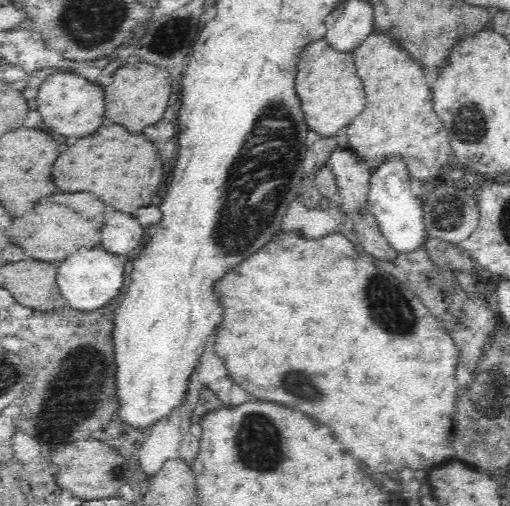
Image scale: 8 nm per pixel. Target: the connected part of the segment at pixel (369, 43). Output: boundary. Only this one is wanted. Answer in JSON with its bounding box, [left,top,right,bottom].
[347,32,451,183]

